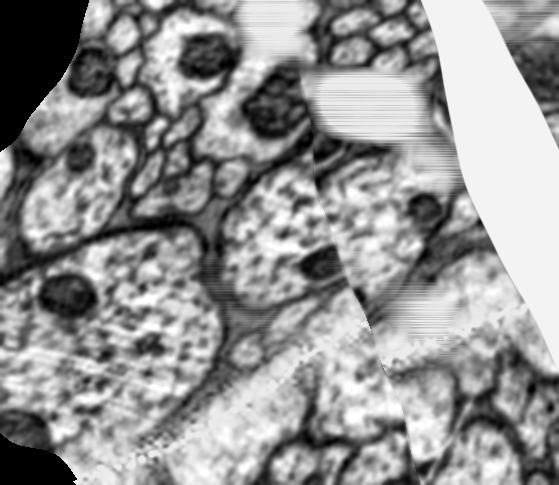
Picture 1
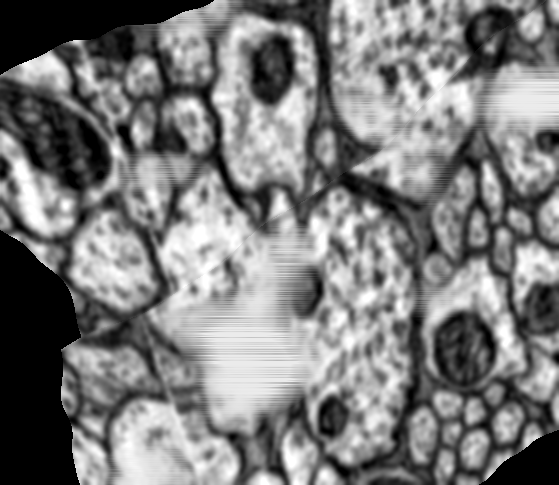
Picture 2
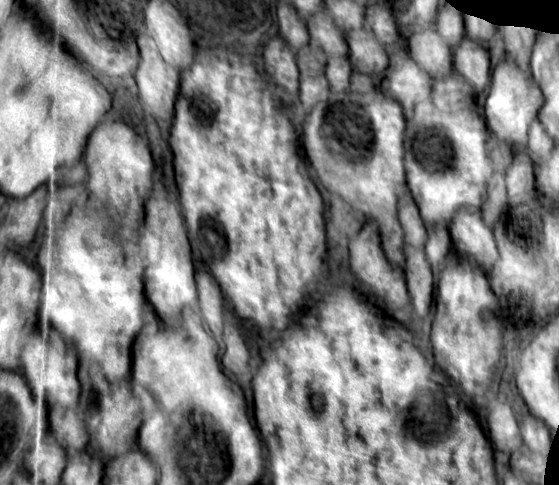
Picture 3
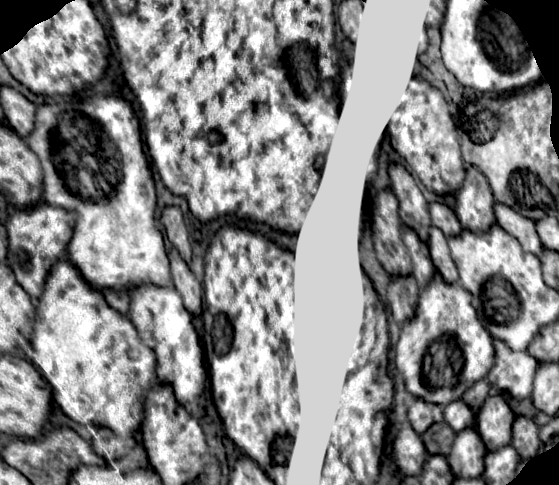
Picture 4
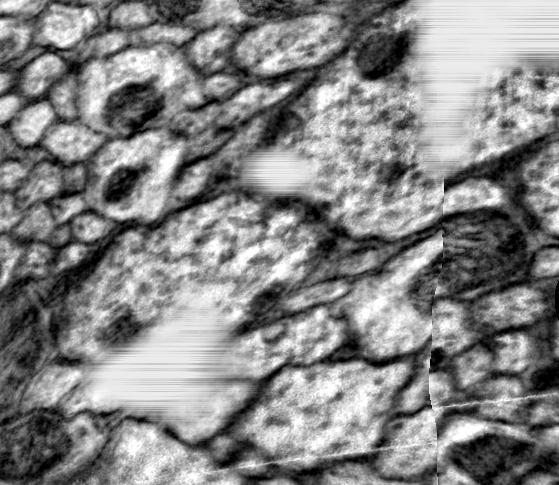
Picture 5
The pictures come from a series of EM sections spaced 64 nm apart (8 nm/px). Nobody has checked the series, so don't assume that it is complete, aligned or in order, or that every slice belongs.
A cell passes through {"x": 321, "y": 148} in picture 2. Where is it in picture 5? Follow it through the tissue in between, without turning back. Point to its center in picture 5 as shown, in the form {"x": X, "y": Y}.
{"x": 351, "y": 266}

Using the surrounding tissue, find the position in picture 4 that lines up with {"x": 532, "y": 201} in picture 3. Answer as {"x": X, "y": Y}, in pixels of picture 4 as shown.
{"x": 540, "y": 196}

